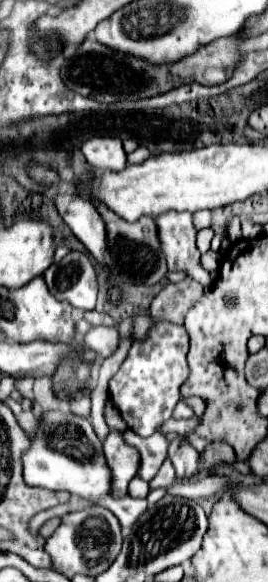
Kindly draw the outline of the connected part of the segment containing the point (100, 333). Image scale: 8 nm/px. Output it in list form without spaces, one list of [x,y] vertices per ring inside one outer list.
[[[91,327],[83,343],[87,343],[87,347],[95,347],[95,351],[105,359],[117,349],[115,343],[119,343],[119,331],[117,327]]]

